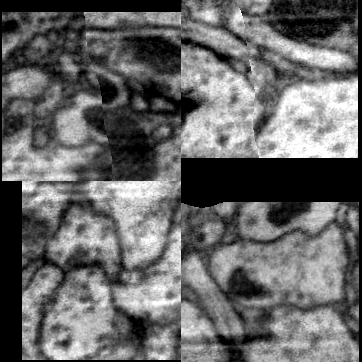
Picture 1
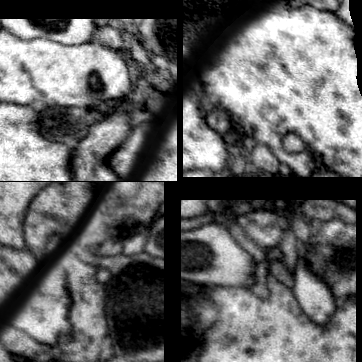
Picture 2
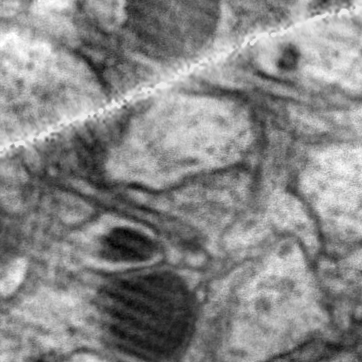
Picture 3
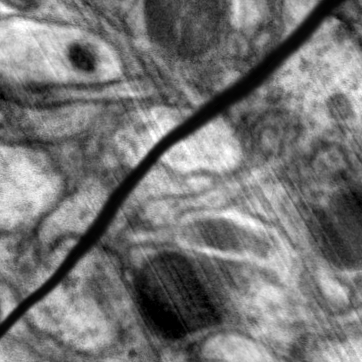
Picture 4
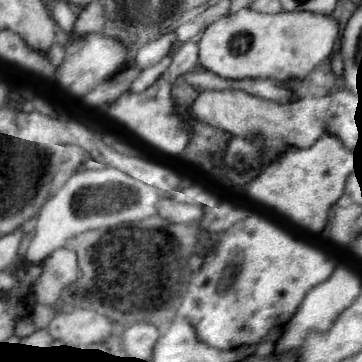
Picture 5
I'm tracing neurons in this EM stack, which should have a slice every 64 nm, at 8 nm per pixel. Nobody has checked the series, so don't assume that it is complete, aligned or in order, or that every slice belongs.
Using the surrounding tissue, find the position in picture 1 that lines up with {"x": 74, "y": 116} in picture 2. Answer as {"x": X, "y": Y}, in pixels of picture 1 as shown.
{"x": 252, "y": 314}

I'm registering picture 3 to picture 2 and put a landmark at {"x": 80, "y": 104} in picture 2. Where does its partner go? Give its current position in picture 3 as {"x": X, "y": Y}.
{"x": 299, "y": 90}

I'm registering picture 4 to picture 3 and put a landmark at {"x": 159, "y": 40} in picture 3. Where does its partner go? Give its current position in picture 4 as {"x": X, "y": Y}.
{"x": 200, "y": 45}

